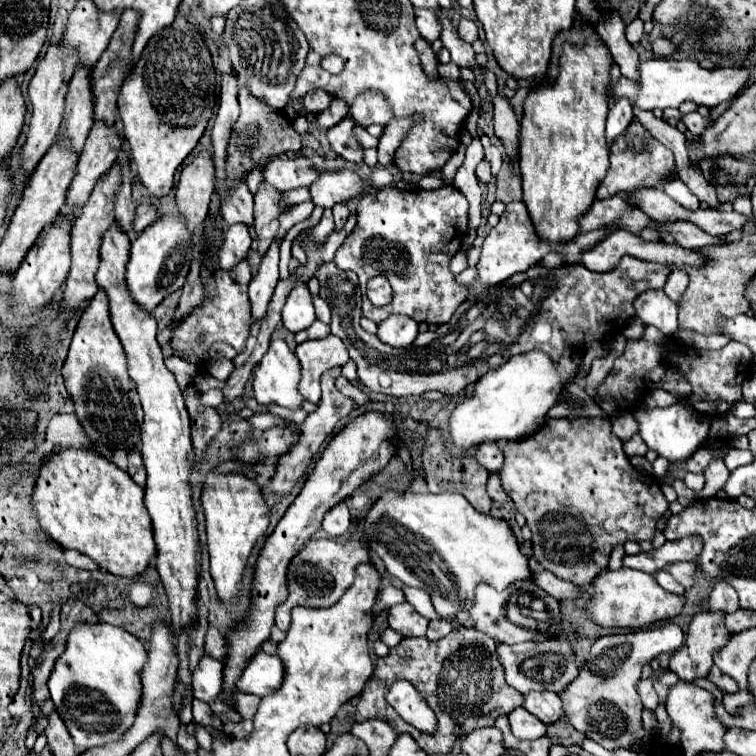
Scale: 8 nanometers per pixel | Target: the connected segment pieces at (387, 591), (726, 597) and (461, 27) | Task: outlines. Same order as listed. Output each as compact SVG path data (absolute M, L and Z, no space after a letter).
M386 585L386 587L382 587L382 591L378 595L378 601L382 601L386 607L394 607L398 603L404 603L406 597L404 597L404 593L400 589L396 589L392 585Z
M720 581L714 585L714 591L710 595L710 605L708 609L710 611L724 611L724 613L732 613L736 611L740 605L738 605L738 597L736 597L736 591L732 589L732 585Z
M460 19L460 23L458 23L458 35L466 43L474 43L478 39L478 29L476 29L476 25L470 19Z

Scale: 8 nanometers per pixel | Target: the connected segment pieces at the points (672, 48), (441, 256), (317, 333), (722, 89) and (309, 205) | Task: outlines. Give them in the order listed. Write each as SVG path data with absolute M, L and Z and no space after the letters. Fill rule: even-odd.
M660 37L656 39L652 43L652 51L660 57L670 57L672 56L676 51L678 51L678 47L676 47L671 40Z
M388 185L360 199L356 219L354 231L346 237L334 259L340 269L358 275L364 295L364 317L382 323L390 315L408 315L418 323L448 323L468 297L468 287L456 283L456 275L448 267L468 235L466 197L452 185L434 191L404 191ZM376 275L392 279L392 301L386 307L374 307L366 297L366 283Z
M316 321L312 327L296 333L296 343L304 343L304 341L308 341L308 339L324 339L324 337L328 337L328 335L330 335L330 327L324 325L322 321Z
M650 59L640 65L640 85L620 77L618 83L610 85L610 101L616 97L628 97L632 105L640 109L666 109L666 107L680 107L684 101L694 101L698 105L716 107L722 101L728 101L740 93L748 85L748 69L744 67L718 67L718 69L704 69L696 61L690 59Z
M306 201L306 203L300 203L296 207L292 207L288 213L284 213L284 217L280 217L280 229L278 229L278 235L286 235L288 229L294 225L294 223L300 223L304 219L310 217L310 213L314 211L314 203L312 201Z

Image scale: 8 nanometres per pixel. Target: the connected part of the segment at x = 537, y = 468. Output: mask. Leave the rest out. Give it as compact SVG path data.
M582 417L576 421L548 419L532 437L510 441L504 447L500 479L504 491L512 497L516 509L526 517L526 525L532 531L534 559L546 571L580 587L588 587L594 577L608 567L610 553L616 545L624 545L626 541L652 541L656 521L668 511L660 481L644 477L630 465L622 441L612 435L610 421L604 417Z

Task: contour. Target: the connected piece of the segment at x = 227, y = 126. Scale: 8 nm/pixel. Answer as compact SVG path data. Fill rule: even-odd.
M234 71L222 75L222 87L220 87L220 107L212 131L212 153L216 163L216 173L224 173L224 161L226 161L226 147L228 137L232 131L234 121L238 119L238 77Z

